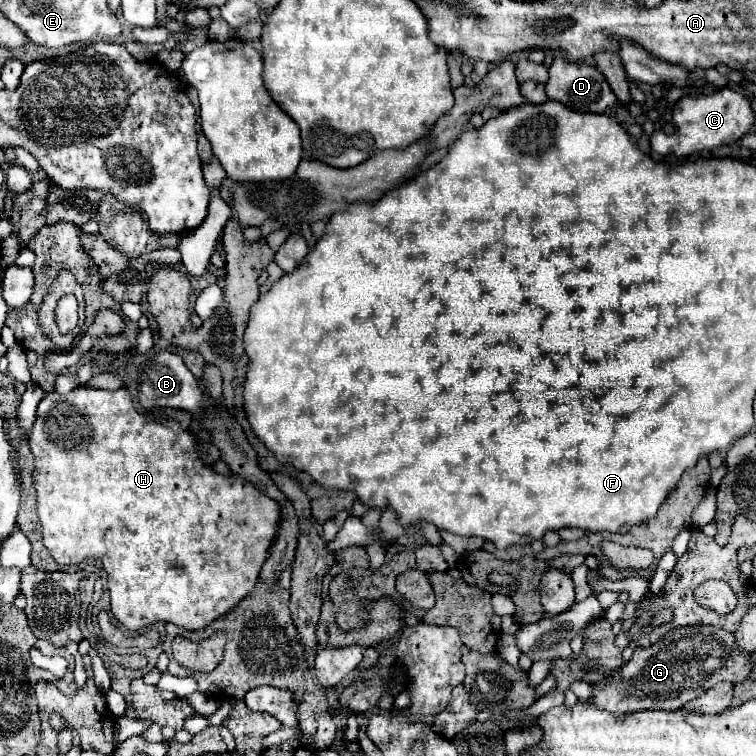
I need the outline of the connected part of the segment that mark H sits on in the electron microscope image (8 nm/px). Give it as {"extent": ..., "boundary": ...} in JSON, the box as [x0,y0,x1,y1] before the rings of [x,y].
{"extent":[28,388,280,630],"boundary":[[[74,388],[70,394],[60,396],[56,390],[46,394],[38,404],[36,422],[32,426],[28,444],[34,454],[34,478],[38,492],[38,518],[42,522],[44,546],[52,554],[58,564],[70,566],[86,560],[100,560],[104,570],[108,572],[108,590],[112,614],[124,624],[128,630],[140,630],[154,622],[172,622],[186,630],[206,628],[212,620],[220,618],[228,610],[232,610],[246,594],[252,592],[258,572],[266,560],[268,544],[272,544],[272,536],[276,536],[276,524],[280,520],[278,504],[262,494],[256,486],[242,480],[234,474],[218,474],[212,464],[206,464],[200,456],[198,442],[192,430],[184,430],[176,420],[164,420],[162,426],[150,426],[150,416],[140,414],[134,408],[134,400],[126,388],[120,390],[94,390],[94,388]]]}

